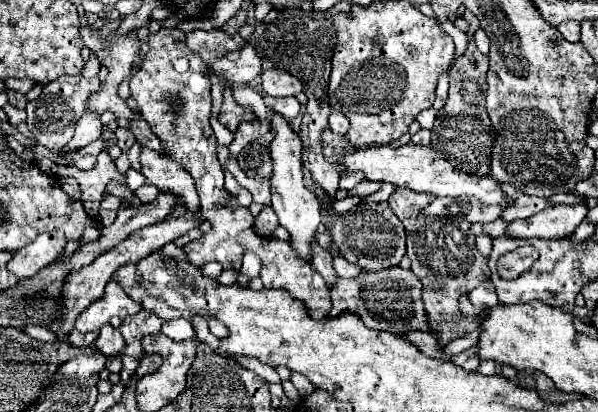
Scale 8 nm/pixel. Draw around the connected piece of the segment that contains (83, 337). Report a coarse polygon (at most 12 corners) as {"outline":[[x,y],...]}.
{"outline":[[71,331],[67,343],[73,347],[89,347],[99,331],[79,333]]}

